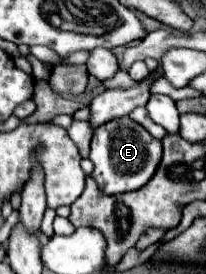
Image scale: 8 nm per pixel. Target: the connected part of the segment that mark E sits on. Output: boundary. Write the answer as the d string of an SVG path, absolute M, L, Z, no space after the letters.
M121 117L121 119L113 119L93 131L89 159L95 165L93 179L105 193L113 195L113 193L135 191L153 177L153 173L161 161L161 141L153 139L133 119Z

